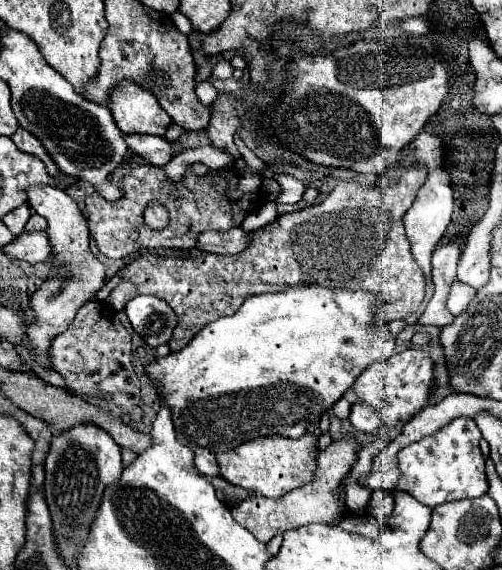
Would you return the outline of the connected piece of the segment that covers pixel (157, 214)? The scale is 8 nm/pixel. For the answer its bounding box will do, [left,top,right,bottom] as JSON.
[144,203,167,229]

